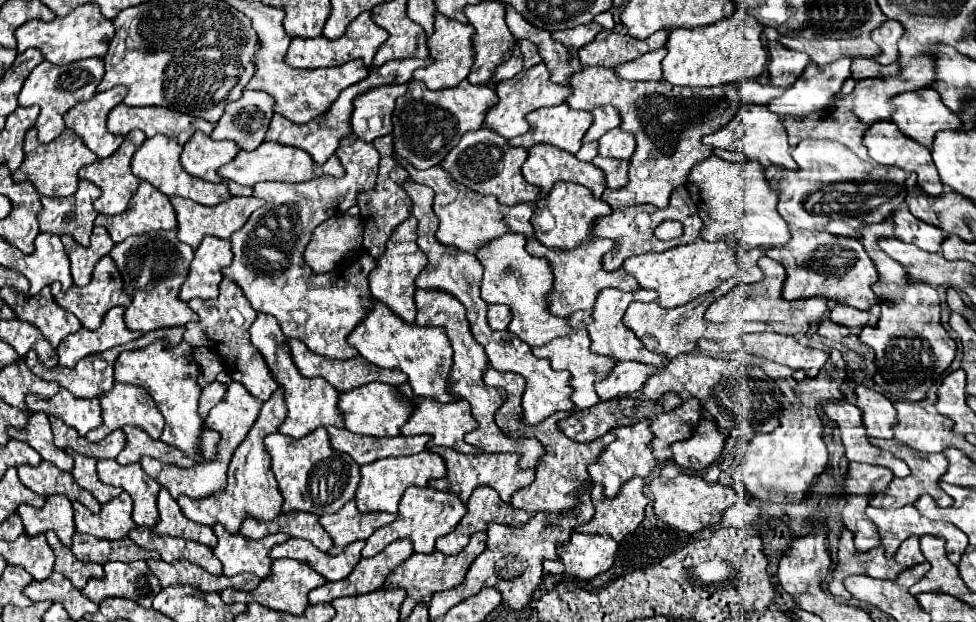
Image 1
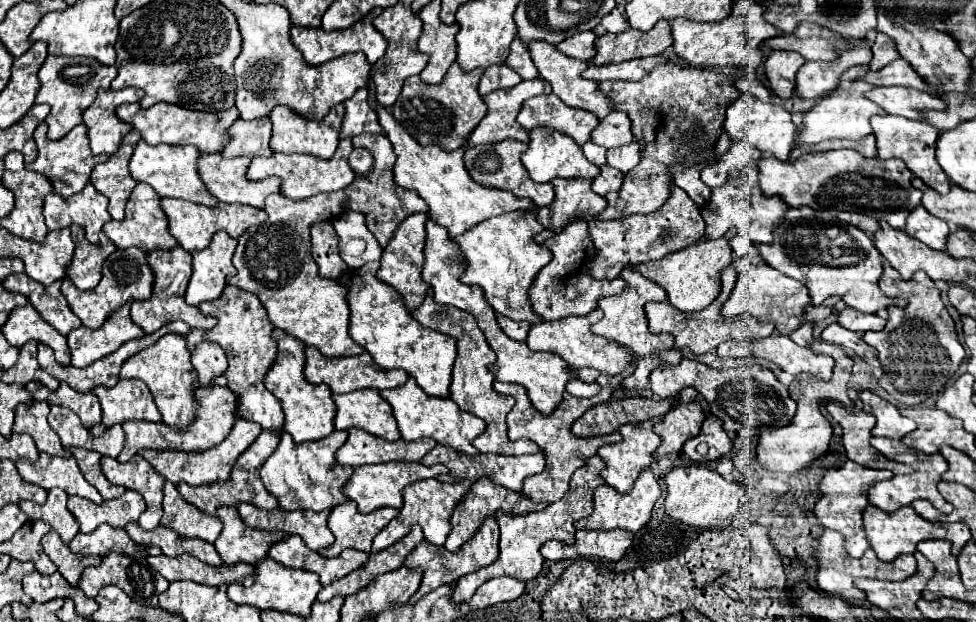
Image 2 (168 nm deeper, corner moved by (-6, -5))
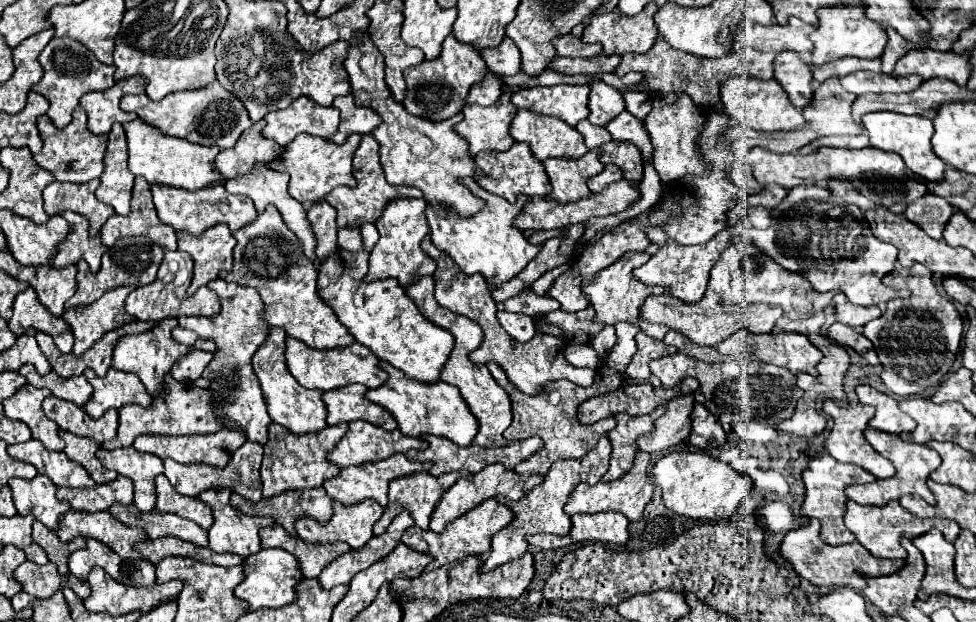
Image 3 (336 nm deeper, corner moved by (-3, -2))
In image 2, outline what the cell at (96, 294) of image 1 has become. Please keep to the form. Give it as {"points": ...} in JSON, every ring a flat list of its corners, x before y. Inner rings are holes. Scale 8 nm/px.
{"points":[[127,248,127,250,115,250,103,264,103,278,101,282,93,288,93,290,77,290,77,286,73,286,73,282,69,282,69,278,63,280,61,292,65,294,71,310,79,316,79,320,83,322,83,326,87,328,99,328,105,318,115,312,117,308,121,308,129,298,133,300,147,300,151,298,153,292,153,280,155,274,147,262,147,254,141,248]]}

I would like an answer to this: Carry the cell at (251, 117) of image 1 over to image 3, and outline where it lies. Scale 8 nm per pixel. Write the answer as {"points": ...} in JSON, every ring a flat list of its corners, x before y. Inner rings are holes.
{"points":[[264,119,252,123,252,127,240,135,240,139,232,147,232,151,218,153,216,167,226,179,248,173,254,163,266,165,284,151,282,147,278,147,278,143,274,143,262,135,264,125,266,125]]}

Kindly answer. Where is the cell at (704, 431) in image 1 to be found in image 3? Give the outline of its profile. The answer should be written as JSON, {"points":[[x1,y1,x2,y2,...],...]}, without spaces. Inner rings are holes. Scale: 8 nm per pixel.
{"points":[[696,403,692,411,692,435,690,445,698,451,708,451,714,447,722,447,726,443,726,433,718,419,706,411,704,405]]}

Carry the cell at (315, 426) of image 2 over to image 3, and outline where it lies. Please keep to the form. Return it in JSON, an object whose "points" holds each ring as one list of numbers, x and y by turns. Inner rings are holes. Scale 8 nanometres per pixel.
{"points":[[272,327,266,343,260,347,260,351,256,351,256,355,252,359,254,373,260,381,262,391,264,391,264,399,266,399,266,405,268,405,268,415,274,423,284,425,294,435,308,435,308,433,314,433,314,431,318,433,328,425,326,423,326,405,322,401,322,391,320,389,306,389,290,375,288,365,284,363,286,361,284,341,286,341,286,331,280,329,280,327]]}

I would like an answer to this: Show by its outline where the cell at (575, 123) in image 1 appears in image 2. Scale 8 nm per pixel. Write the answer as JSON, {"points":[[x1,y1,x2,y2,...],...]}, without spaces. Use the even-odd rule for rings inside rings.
{"points":[[555,94,525,100,525,106,521,106,517,120,525,130,531,130,535,126,551,126,559,132,569,134,579,146,589,140,593,128,599,124,599,118,595,118,593,112,569,108]]}

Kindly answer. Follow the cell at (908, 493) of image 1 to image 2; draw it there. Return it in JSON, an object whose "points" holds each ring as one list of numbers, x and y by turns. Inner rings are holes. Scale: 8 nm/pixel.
{"points":[[872,436,870,443,887,458,894,459,902,464,907,464,915,470,915,472,909,474,909,476,893,476,891,480,873,484,873,486,869,488,869,494,867,494,867,498,869,498,869,502,871,502,873,506,877,506,877,508,881,508,881,510,885,510,885,512,893,512,893,510,897,510,897,508,901,508,901,506,909,506,909,504,911,504,913,500,917,500,917,498,923,498,923,500,929,500,929,502,931,502,937,510,941,510,941,512,951,512,951,510,953,510,953,506,951,506,951,504,939,494,939,490,937,490,937,482,941,480,941,474,947,470,947,462,945,462,945,458,941,458,939,452,937,452,937,454,913,452,912,456,900,455,899,457,895,457,895,449,891,439]]}

